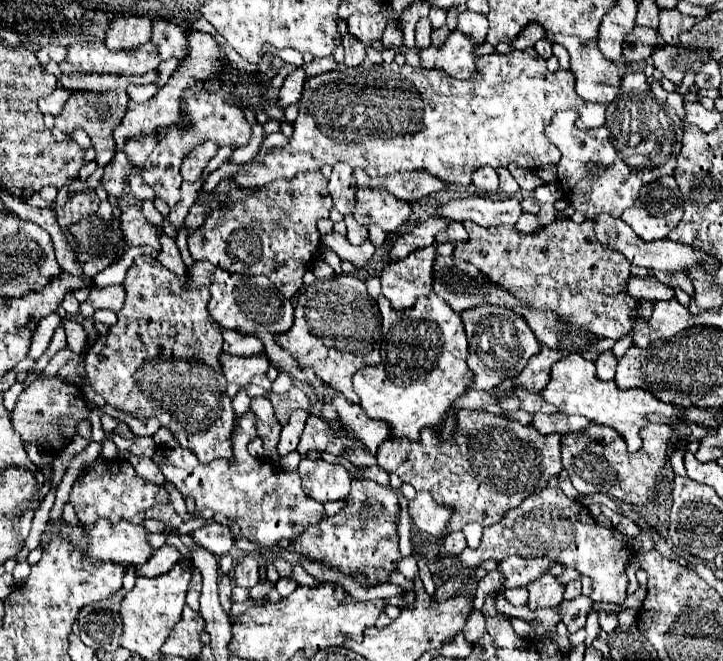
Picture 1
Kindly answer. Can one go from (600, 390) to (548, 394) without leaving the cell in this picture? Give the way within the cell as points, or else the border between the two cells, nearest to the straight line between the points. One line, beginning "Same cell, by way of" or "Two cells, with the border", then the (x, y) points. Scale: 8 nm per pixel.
Same cell, by way of (597, 394)

